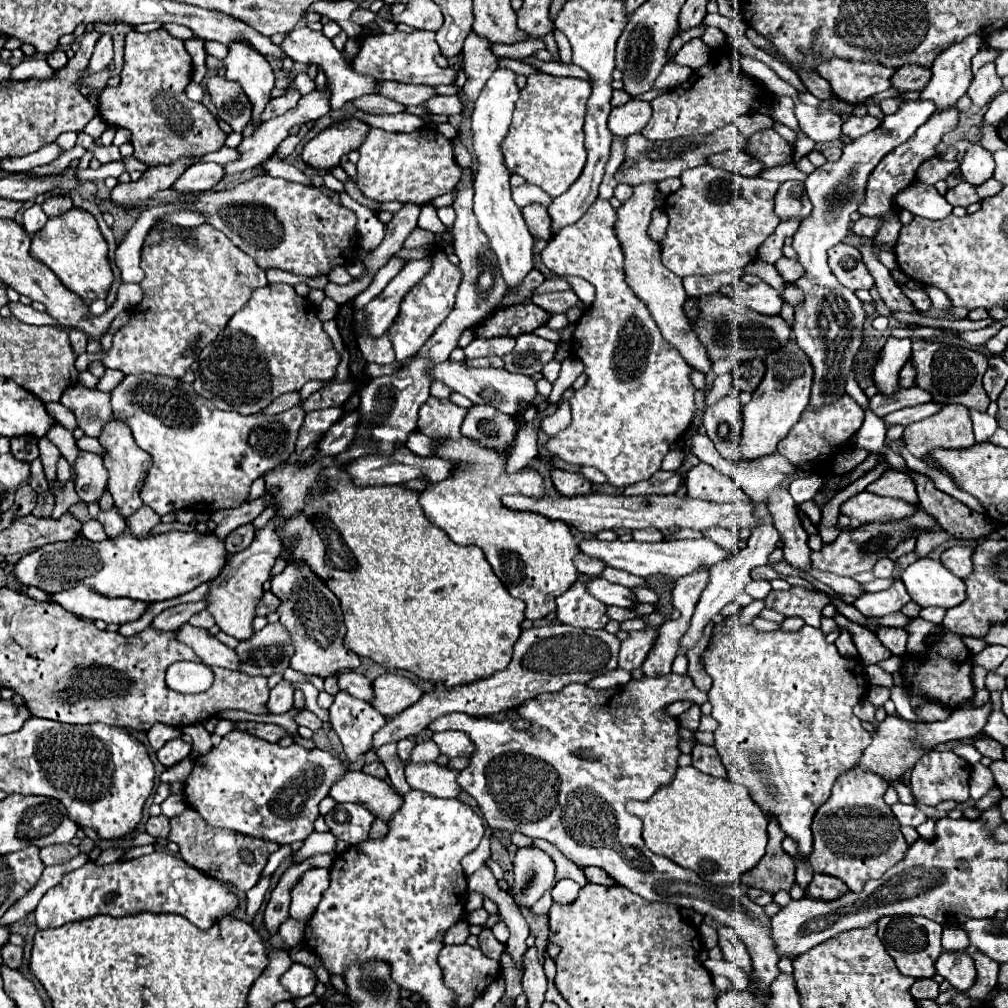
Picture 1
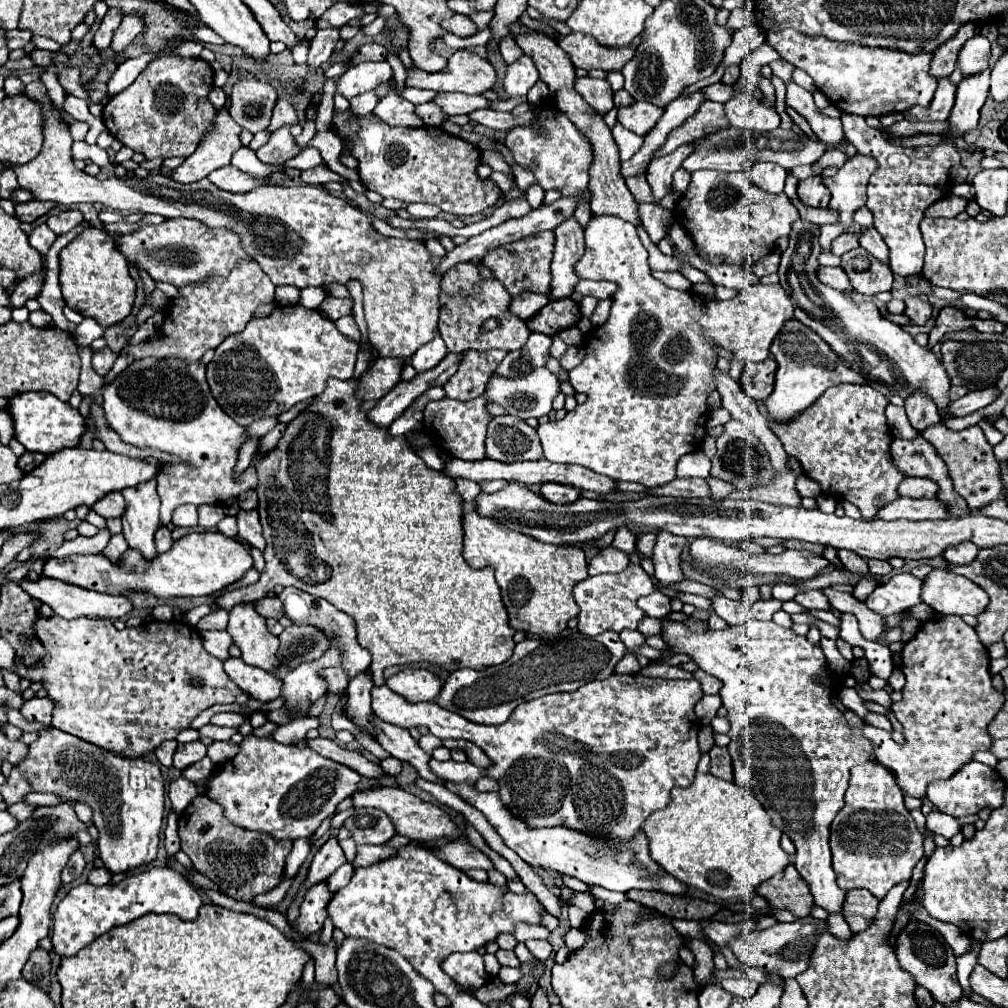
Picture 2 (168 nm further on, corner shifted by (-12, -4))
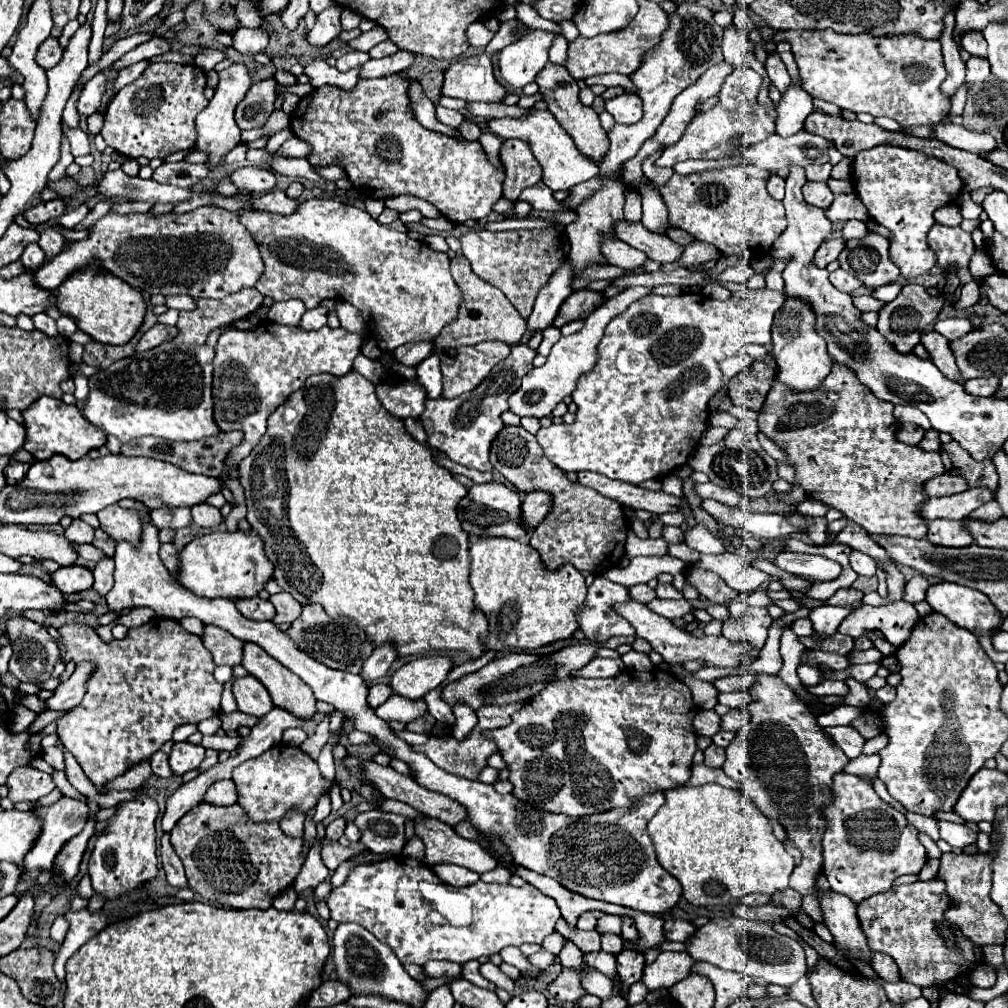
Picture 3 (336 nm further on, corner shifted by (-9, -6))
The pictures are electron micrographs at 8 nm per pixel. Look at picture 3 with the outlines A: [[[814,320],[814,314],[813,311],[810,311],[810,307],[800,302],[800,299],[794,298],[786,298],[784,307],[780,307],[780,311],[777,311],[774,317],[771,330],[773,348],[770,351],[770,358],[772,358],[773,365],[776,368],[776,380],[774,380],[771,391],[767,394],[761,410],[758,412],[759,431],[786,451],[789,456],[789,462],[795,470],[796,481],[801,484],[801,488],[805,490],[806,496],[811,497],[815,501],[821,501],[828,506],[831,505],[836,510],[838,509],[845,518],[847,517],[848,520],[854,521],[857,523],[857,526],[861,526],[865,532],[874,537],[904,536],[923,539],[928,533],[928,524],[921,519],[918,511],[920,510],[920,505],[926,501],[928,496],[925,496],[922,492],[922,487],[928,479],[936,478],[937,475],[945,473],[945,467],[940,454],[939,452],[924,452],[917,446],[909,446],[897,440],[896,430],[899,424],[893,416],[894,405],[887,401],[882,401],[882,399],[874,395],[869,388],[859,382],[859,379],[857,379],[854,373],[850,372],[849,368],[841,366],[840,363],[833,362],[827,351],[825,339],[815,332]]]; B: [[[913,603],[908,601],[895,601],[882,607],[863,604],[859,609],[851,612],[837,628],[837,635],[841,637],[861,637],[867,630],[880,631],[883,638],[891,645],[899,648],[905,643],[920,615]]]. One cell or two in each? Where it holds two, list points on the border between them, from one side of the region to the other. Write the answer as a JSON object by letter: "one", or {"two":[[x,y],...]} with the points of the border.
{"A":{"two":[[835,363],[831,372],[819,386],[804,393],[795,393],[789,387],[776,380]]},"B":"one"}

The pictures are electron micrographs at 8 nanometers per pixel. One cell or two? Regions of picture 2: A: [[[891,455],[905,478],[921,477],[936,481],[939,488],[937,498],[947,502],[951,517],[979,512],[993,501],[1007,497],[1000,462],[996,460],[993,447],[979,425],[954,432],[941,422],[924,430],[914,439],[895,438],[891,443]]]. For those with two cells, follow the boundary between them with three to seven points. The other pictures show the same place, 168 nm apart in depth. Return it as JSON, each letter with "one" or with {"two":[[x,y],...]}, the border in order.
{"A":{"two":[[920,436],[939,454],[946,467],[952,488],[963,499],[970,512]]}}

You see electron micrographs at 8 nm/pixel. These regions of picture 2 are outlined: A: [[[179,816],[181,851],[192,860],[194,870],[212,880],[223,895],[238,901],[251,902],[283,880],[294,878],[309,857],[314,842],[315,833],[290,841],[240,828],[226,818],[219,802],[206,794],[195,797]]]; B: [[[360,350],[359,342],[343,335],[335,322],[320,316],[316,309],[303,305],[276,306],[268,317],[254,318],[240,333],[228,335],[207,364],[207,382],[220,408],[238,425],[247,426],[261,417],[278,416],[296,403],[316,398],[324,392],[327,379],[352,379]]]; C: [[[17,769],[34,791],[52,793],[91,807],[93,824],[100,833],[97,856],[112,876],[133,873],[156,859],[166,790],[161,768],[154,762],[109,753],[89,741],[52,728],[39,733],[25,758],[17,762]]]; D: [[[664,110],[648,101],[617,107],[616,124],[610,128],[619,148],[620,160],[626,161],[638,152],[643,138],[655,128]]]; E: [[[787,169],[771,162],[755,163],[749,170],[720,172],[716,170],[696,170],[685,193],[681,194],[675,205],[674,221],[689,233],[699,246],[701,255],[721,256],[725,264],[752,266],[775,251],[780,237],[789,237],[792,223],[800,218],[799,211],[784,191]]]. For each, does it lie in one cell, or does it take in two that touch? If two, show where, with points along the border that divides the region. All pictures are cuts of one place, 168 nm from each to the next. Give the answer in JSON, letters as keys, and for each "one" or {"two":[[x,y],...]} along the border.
{"A":{"two":[[293,841],[291,849],[285,858],[284,872],[281,876],[282,880]]},"B":"one","C":"one","D":{"two":[[617,122],[630,130],[642,138]]},"E":{"two":[[749,170],[748,174],[752,181],[760,188],[773,193],[782,192]]}}

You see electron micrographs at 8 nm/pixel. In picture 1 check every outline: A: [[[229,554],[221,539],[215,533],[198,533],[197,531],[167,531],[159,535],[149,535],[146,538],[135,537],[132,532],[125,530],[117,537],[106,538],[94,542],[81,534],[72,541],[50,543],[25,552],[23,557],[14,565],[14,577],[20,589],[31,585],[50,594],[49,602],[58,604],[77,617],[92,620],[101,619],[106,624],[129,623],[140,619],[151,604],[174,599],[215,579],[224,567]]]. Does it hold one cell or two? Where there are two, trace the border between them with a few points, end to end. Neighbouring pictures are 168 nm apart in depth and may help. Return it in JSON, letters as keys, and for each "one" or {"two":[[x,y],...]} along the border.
{"A":{"two":[[50,594],[83,584],[104,596],[124,596],[151,603]]}}

